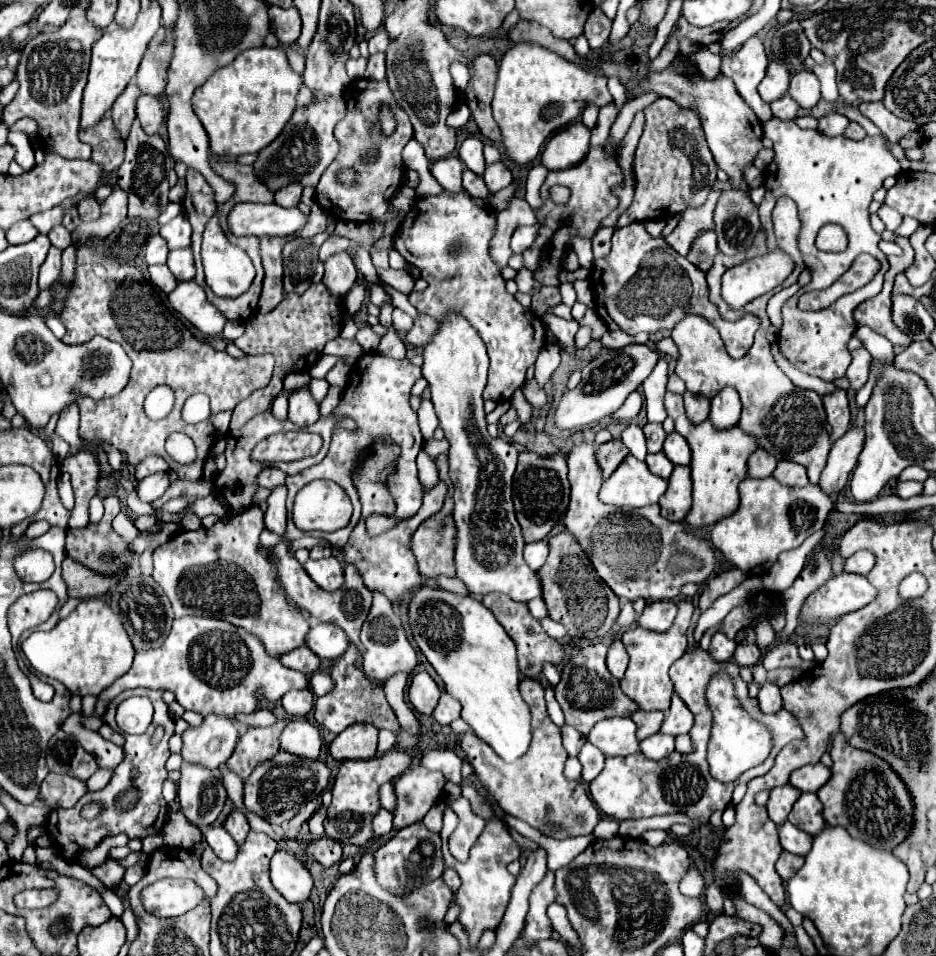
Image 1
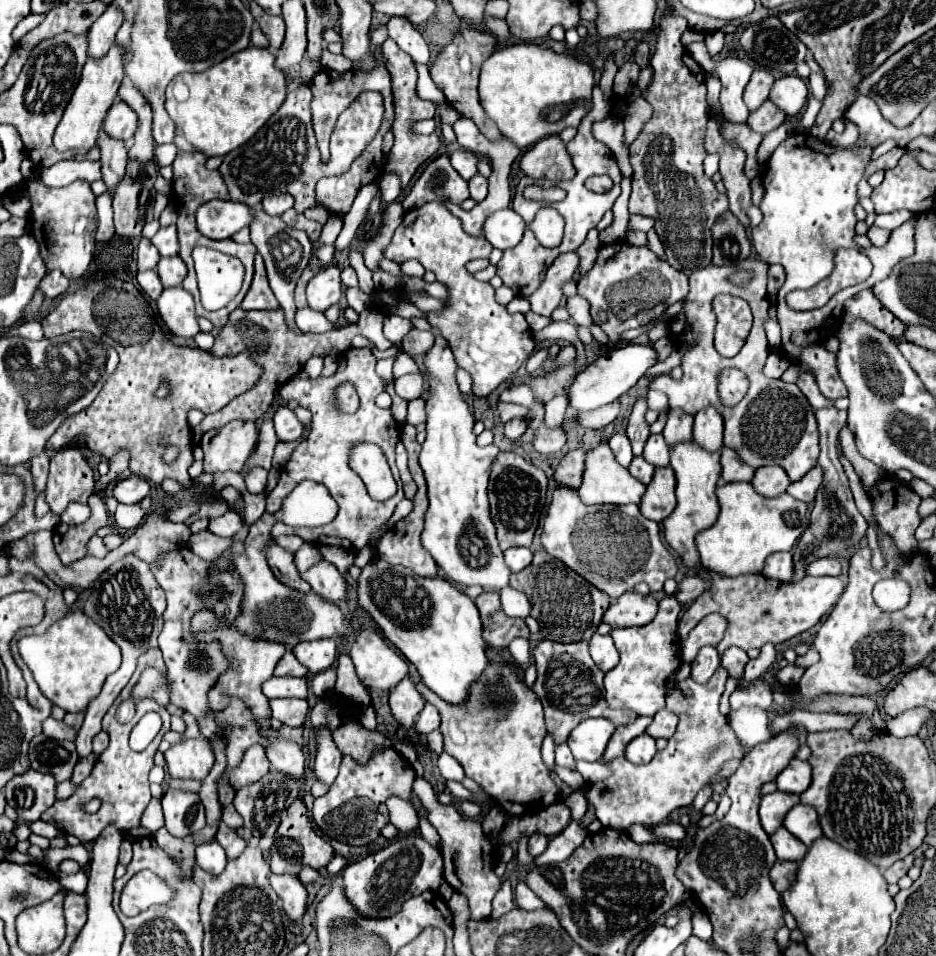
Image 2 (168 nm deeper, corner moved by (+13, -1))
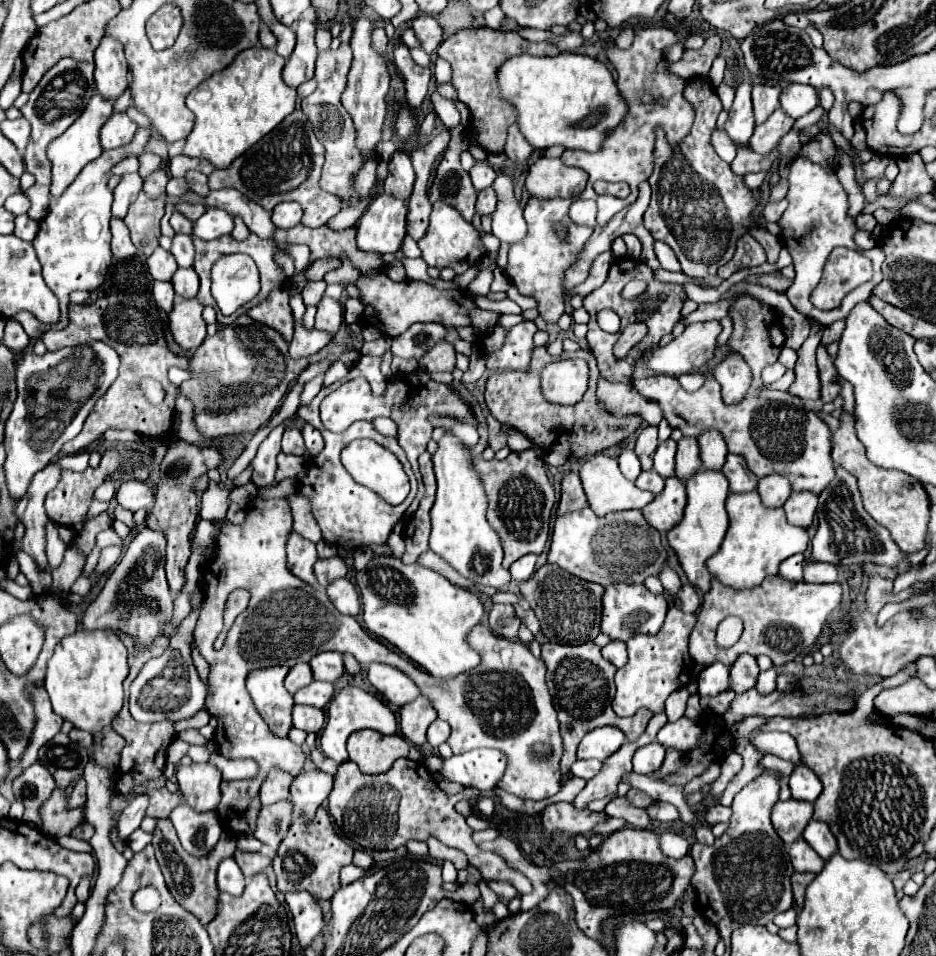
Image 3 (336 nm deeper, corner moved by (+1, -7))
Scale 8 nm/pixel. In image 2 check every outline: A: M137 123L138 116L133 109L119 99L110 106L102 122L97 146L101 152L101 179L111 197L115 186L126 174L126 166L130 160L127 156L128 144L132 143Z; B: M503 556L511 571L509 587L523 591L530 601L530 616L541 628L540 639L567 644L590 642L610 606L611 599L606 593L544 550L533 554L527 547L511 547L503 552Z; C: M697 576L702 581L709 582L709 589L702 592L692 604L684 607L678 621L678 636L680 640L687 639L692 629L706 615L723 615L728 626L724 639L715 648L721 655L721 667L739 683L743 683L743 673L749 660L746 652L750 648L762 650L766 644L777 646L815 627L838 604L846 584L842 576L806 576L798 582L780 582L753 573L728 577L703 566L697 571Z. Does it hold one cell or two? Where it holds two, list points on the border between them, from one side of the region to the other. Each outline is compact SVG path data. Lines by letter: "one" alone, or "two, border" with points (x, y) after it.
A: two, border (102, 131), (115, 138), (128, 143)
B: two, border (533, 554), (531, 561), (526, 566), (517, 573), (511, 574)
C: two, border (746, 651), (733, 645), (722, 655)

